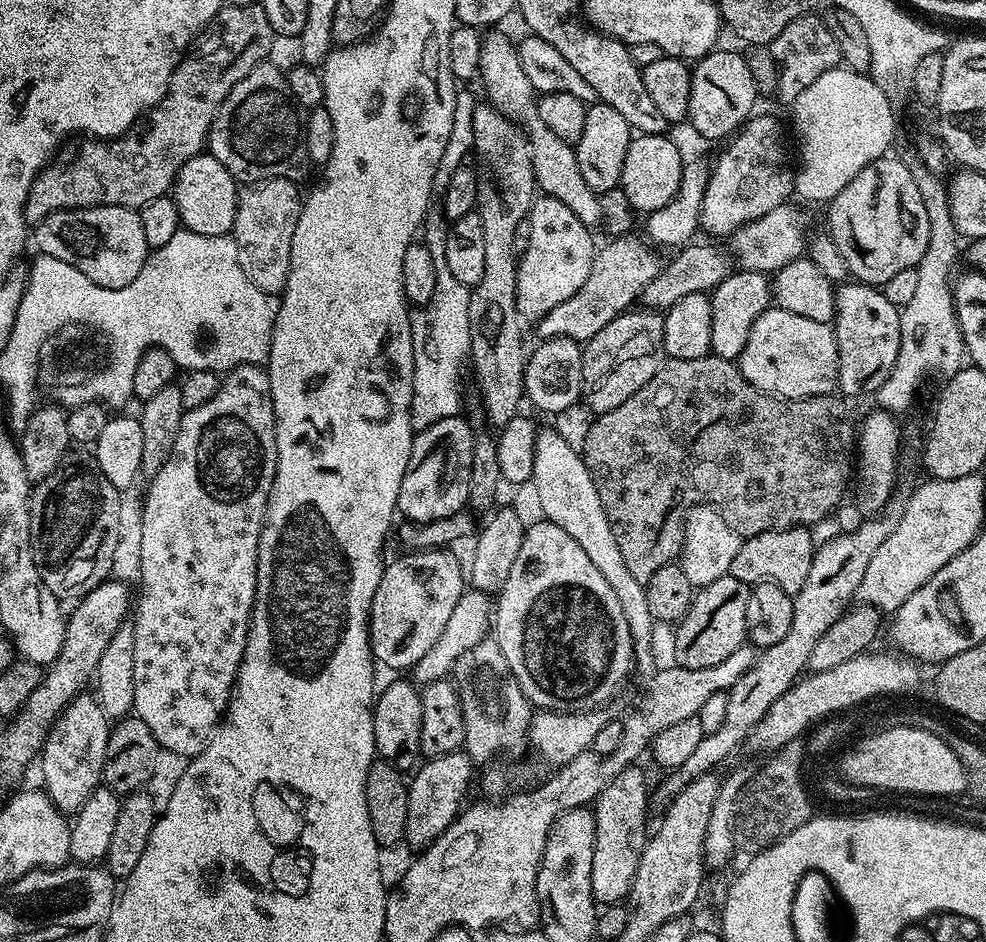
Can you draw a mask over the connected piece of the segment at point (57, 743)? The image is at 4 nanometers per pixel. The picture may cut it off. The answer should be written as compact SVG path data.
M92 694L74 697L49 728L44 746L38 753L38 765L44 775L43 791L47 792L59 812L79 812L92 791L101 787L109 731L108 716Z

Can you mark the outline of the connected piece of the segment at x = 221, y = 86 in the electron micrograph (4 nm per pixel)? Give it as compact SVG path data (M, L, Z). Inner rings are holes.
M253 2L245 8L221 8L220 13L195 41L191 51L181 59L170 78L164 97L143 118L137 120L129 132L115 138L85 139L85 144L77 150L76 157L65 168L48 166L38 173L26 198L24 221L35 226L56 211L77 208L120 206L138 210L146 202L154 202L154 198L169 195L180 167L205 151L208 132L212 129L216 111L222 106L226 94L230 94L230 90L234 90L234 86L238 86L238 82L242 82L242 78L246 78L254 66L265 63L271 57L268 55L272 52L272 40L274 33L266 18L263 3Z

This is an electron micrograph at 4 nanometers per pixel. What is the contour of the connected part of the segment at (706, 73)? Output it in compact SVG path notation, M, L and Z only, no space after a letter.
M713 50L695 61L690 82L690 106L687 123L704 140L731 137L753 115L758 95L750 69L743 55Z

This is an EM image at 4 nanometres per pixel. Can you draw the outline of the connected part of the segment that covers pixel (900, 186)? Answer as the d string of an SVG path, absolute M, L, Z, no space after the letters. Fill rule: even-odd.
M887 154L870 161L826 208L826 231L834 246L838 246L838 254L846 258L849 273L862 284L882 286L890 282L894 274L915 268L918 262L922 262L922 254L926 254L926 246L930 243L930 221L926 215L926 206L922 203L922 194L918 194L918 186L914 183L914 174L910 174L905 161L895 160L892 156Z

